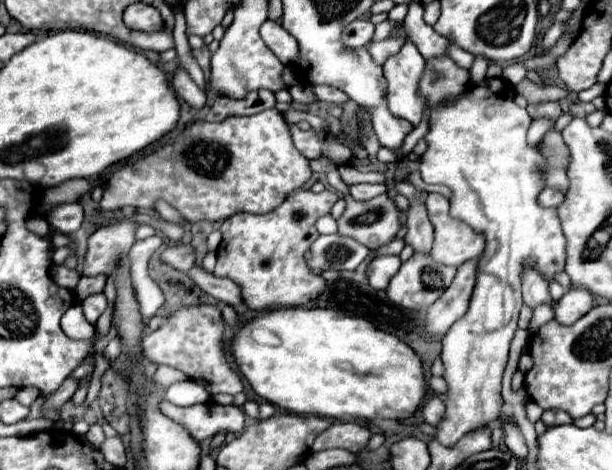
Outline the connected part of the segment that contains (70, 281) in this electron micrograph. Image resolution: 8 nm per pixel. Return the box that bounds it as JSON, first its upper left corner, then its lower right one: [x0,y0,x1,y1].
[51,265,79,289]

